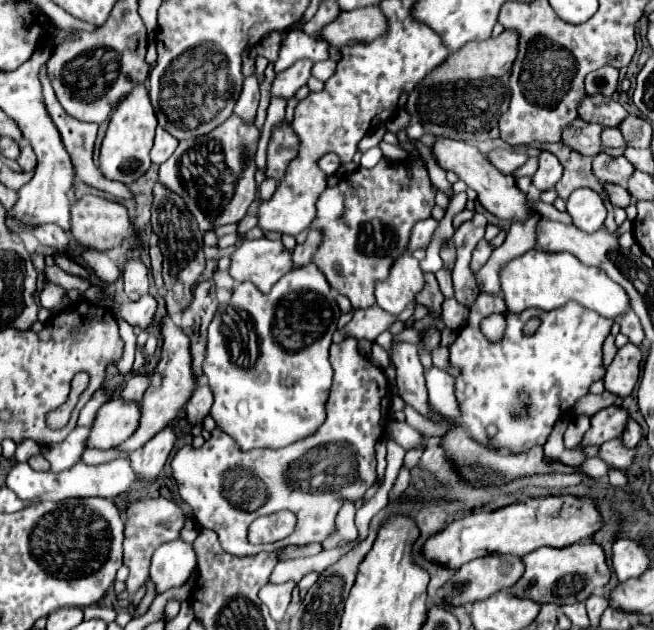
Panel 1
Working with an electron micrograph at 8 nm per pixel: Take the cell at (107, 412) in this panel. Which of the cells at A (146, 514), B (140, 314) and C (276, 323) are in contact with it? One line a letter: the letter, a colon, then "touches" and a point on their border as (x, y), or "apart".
A: apart
B: apart
C: apart

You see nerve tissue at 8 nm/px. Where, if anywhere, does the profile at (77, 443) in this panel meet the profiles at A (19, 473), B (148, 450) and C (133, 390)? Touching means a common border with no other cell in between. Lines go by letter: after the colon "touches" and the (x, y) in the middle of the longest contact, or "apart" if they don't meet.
A: touches (64, 470)
B: apart
C: apart

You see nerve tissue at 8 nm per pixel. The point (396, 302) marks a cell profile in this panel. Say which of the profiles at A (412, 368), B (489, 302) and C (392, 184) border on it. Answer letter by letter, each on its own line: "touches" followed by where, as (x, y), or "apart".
A: apart
B: apart
C: touches (387, 277)

